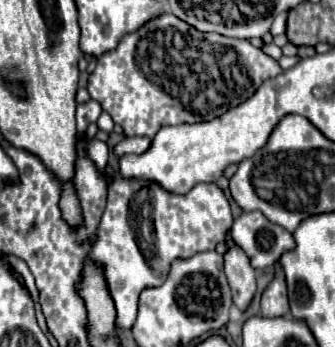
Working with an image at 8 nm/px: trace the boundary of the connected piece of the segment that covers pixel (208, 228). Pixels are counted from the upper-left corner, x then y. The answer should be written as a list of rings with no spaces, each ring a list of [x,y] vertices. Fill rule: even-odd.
[[[117,176],[109,186],[107,208],[89,254],[103,270],[103,276],[107,276],[107,290],[117,310],[115,328],[131,330],[143,288],[157,288],[163,284],[175,260],[213,250],[215,244],[223,242],[231,224],[229,200],[217,184],[195,184],[187,194],[173,194],[157,182]],[[145,230],[153,230],[155,236],[149,234],[147,238]]]

